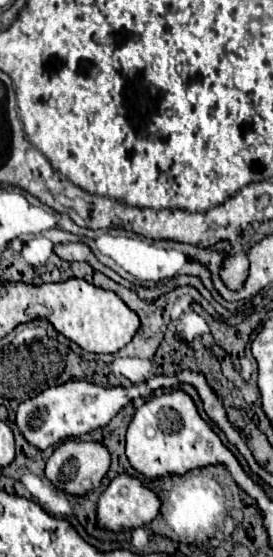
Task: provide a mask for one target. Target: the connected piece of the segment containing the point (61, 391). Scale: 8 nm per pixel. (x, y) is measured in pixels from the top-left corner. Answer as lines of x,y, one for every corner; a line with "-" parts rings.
70,380
60,386
52,386
22,402
16,410
16,424
24,438
40,450
54,446
58,440
82,436
94,428
106,426
122,406
128,404
128,392
122,386
104,388
86,380

